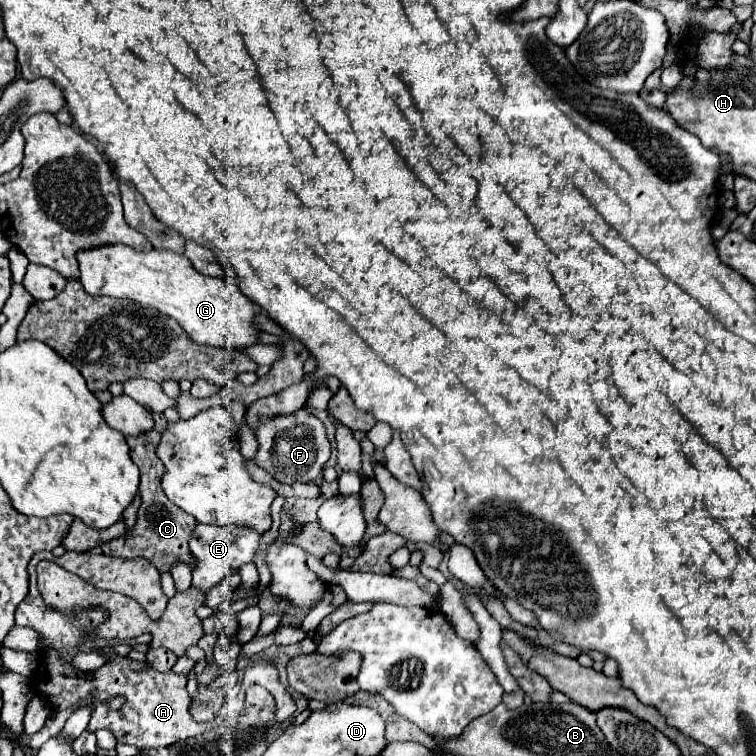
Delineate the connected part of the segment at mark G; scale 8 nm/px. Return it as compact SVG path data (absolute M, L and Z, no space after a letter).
M126 245L98 247L78 253L80 283L88 295L132 299L174 317L182 329L202 345L222 349L246 349L258 341L256 315L260 307L246 299L234 280L198 273L192 263L168 249L138 253Z

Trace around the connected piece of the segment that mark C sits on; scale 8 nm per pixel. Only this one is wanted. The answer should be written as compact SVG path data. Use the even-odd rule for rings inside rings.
M156 413L154 419L154 427L138 437L126 437L126 443L130 447L130 457L132 461L138 465L140 469L140 495L142 495L142 505L138 509L138 521L134 531L128 537L118 537L112 539L104 545L100 545L104 555L110 557L122 557L122 559L134 559L134 557L144 557L150 563L154 563L158 567L158 571L170 571L170 565L174 561L186 561L190 567L196 565L190 549L188 549L188 535L190 529L196 525L194 517L190 517L188 513L182 513L182 509L178 509L178 505L174 505L160 481L162 481L162 463L158 461L158 457L154 457L154 445L158 443L158 433L166 427L166 417L162 413Z

